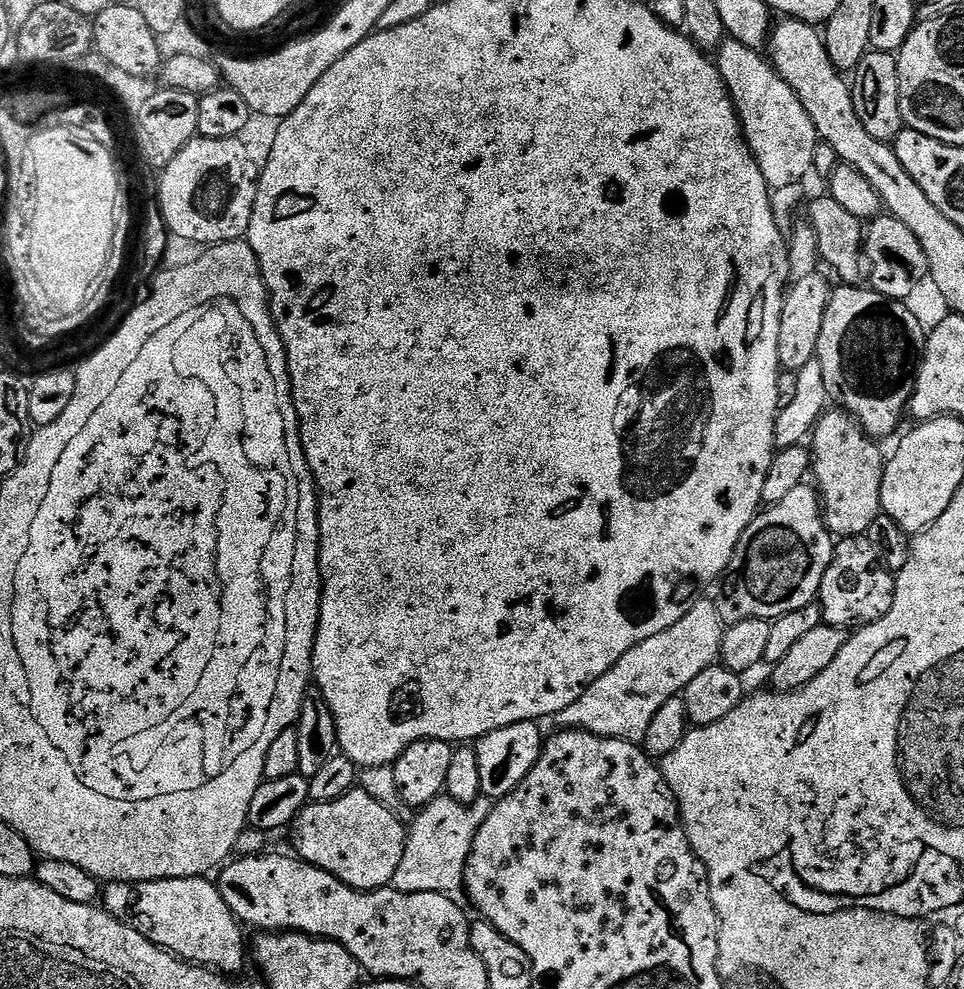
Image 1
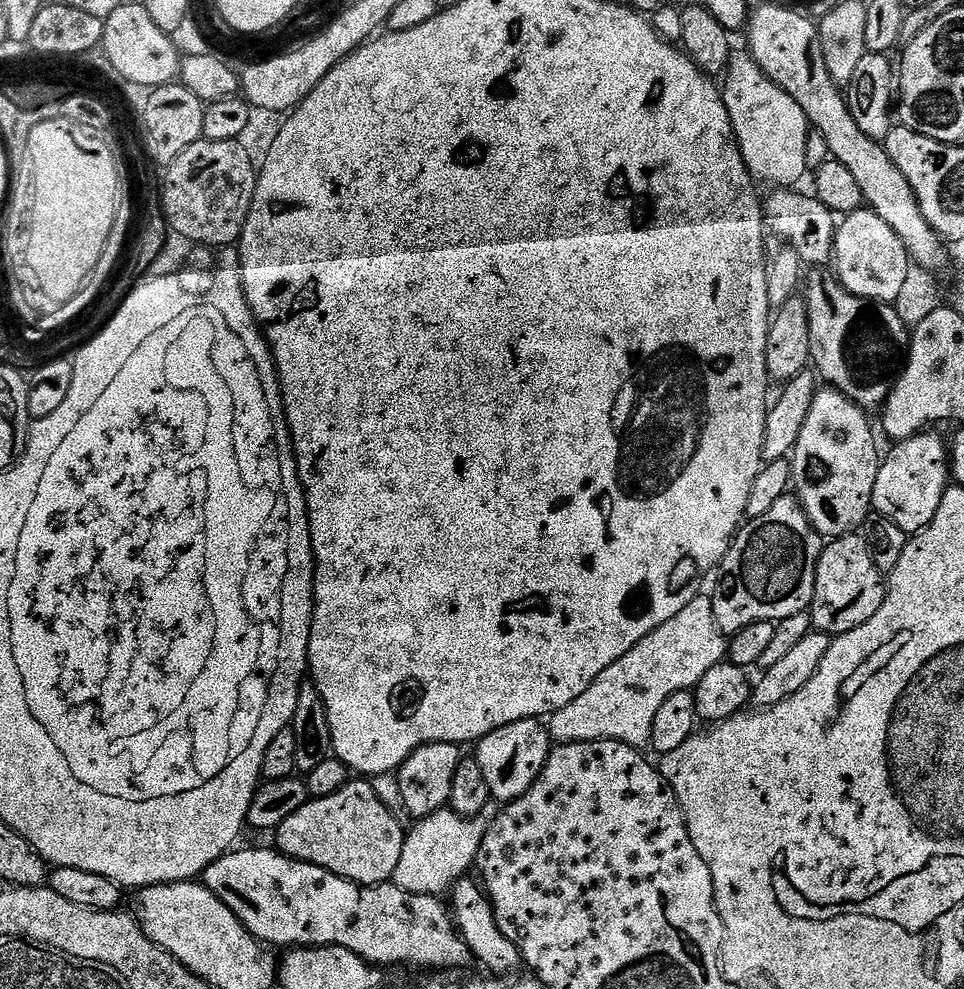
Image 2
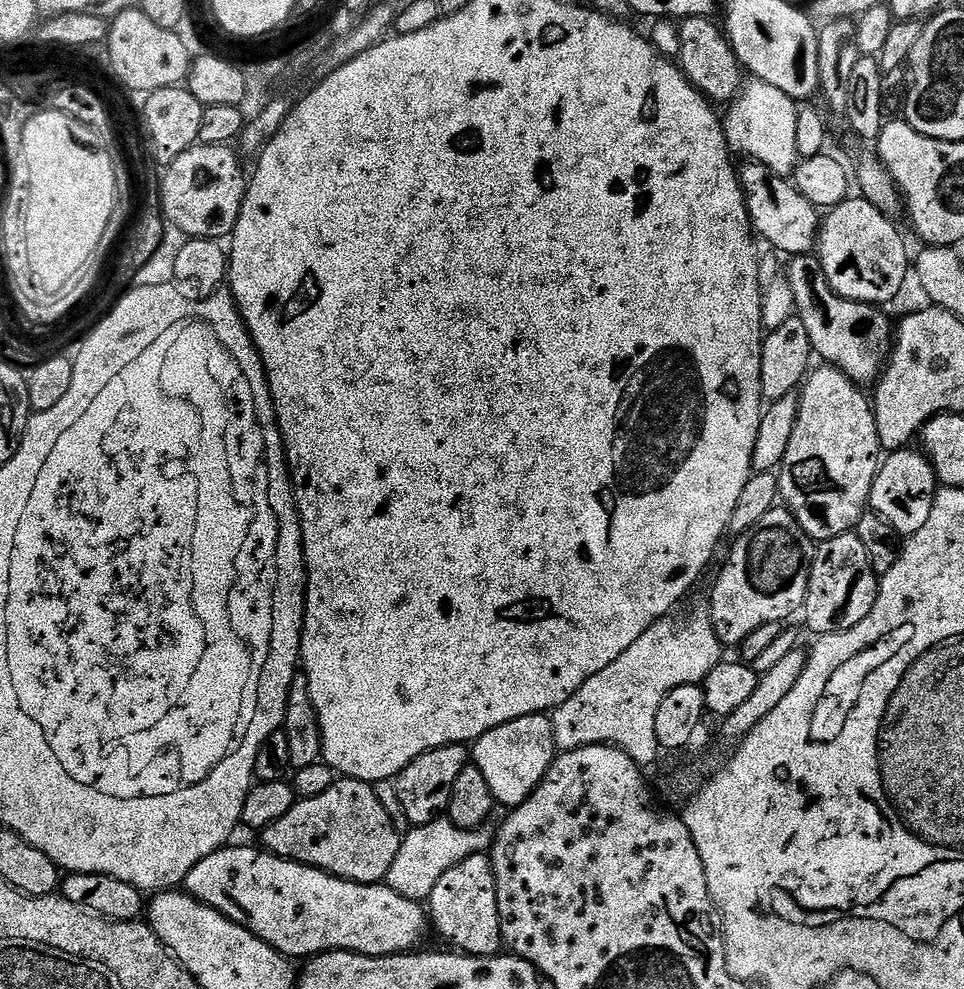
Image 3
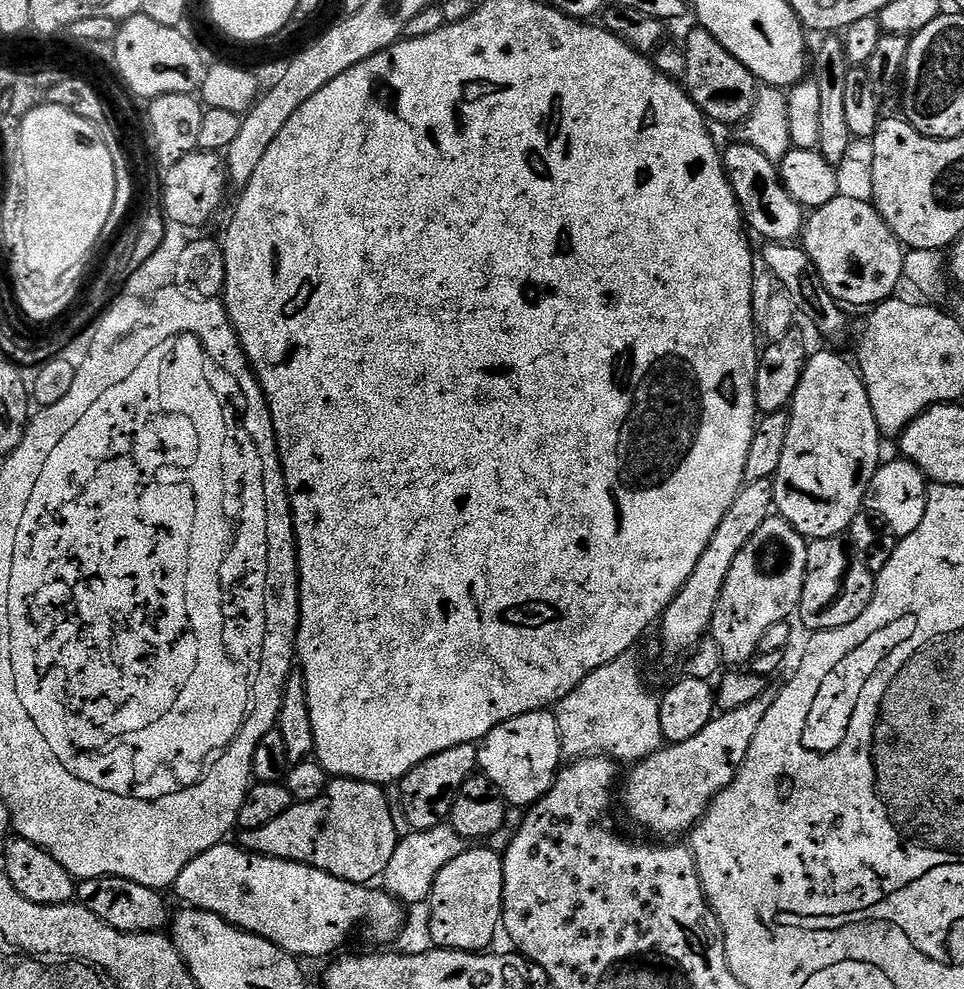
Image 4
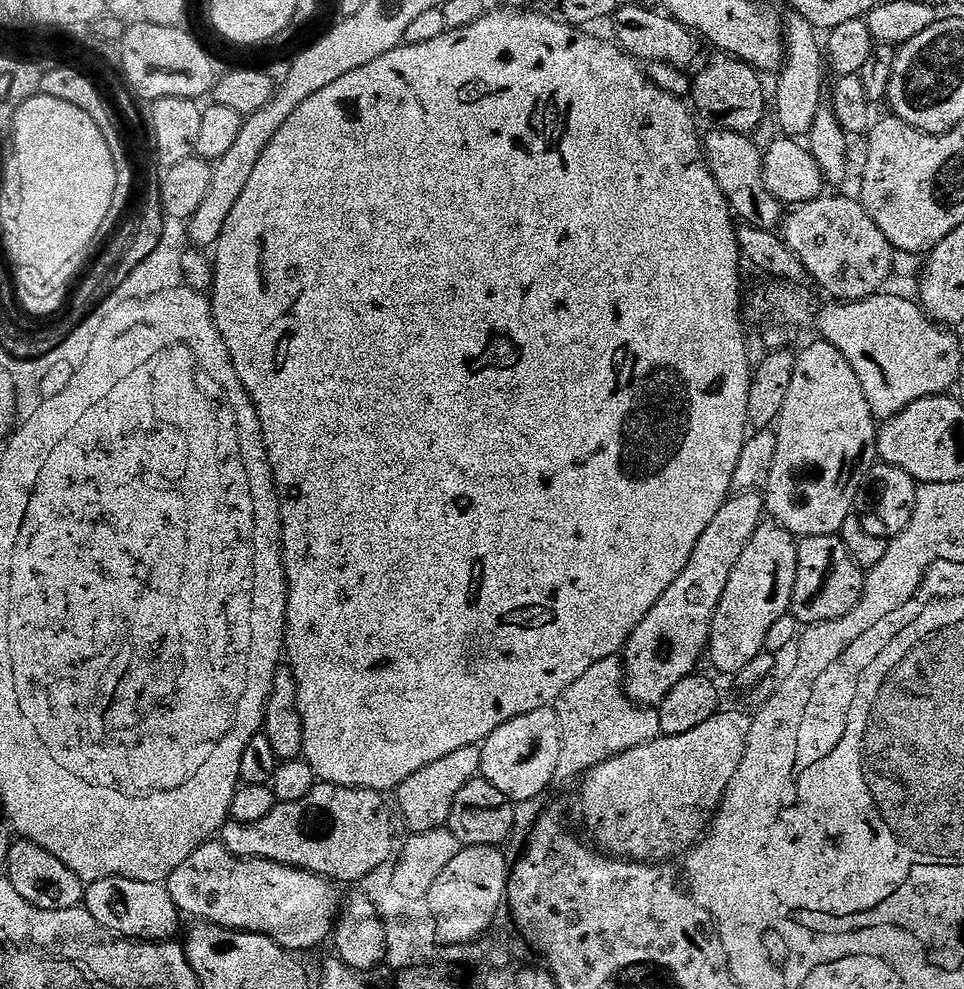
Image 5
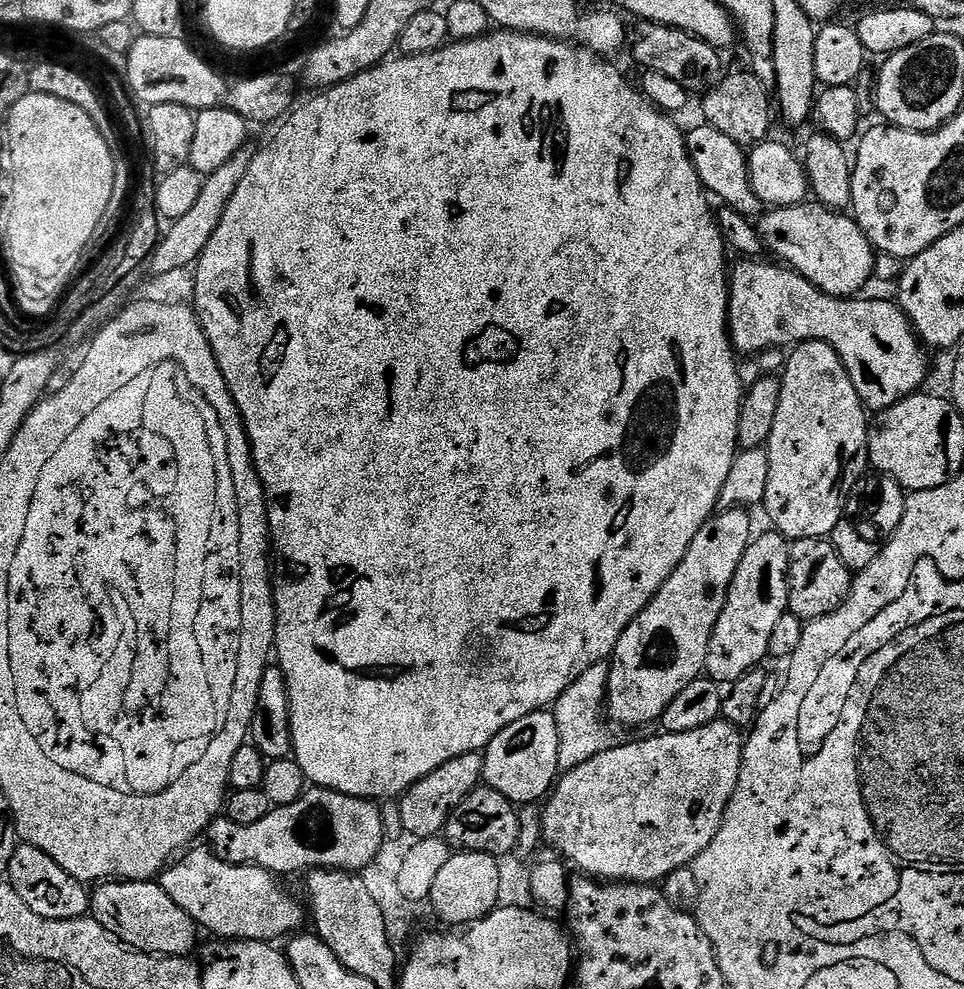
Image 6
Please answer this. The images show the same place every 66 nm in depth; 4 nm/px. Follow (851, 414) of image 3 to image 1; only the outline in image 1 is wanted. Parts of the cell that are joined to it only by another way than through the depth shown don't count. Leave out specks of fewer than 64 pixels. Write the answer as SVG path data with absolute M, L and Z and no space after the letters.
M843 410L825 411L816 423L810 437L810 451L812 453L811 475L816 475L815 483L818 485L820 502L824 509L824 521L828 531L833 537L863 536L867 533L870 522L882 515L880 499L882 498L882 478L886 463L885 453L880 453L880 448L875 439L864 431L857 420Z

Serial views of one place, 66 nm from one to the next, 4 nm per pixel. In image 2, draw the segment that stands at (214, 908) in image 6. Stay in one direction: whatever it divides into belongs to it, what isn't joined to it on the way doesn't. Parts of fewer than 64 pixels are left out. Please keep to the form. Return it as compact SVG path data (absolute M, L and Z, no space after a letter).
M244 848L241 852L239 850L228 852L222 858L215 860L204 872L202 877L204 885L219 900L226 902L226 906L230 906L230 910L234 910L236 917L244 923L244 929L265 945L277 944L280 950L291 950L293 948L345 948L361 956L368 964L379 966L384 970L389 970L388 968L394 967L395 964L405 964L408 968L432 968L428 970L456 970L452 968L464 968L467 964L471 965L473 963L472 952L466 946L464 939L460 937L460 931L456 929L456 922L449 905L439 895L419 896L418 894L407 893L406 890L400 889L393 882L375 886L355 884L349 880L343 880L338 874L330 874L330 870L322 870L313 864L307 864L301 860L294 860L291 856L285 856L279 850L269 848Z

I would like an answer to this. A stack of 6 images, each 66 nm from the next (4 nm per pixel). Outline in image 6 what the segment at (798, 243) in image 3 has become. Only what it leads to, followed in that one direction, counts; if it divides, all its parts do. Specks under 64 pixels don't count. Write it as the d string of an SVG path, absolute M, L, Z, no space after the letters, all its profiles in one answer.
M700 122L693 132L687 133L686 139L688 152L692 155L692 161L700 174L700 180L703 181L705 189L717 201L719 201L718 199L725 200L722 202L734 211L741 212L742 215L749 218L759 217L762 212L762 203L752 188L748 173L748 152L745 145L707 122Z

